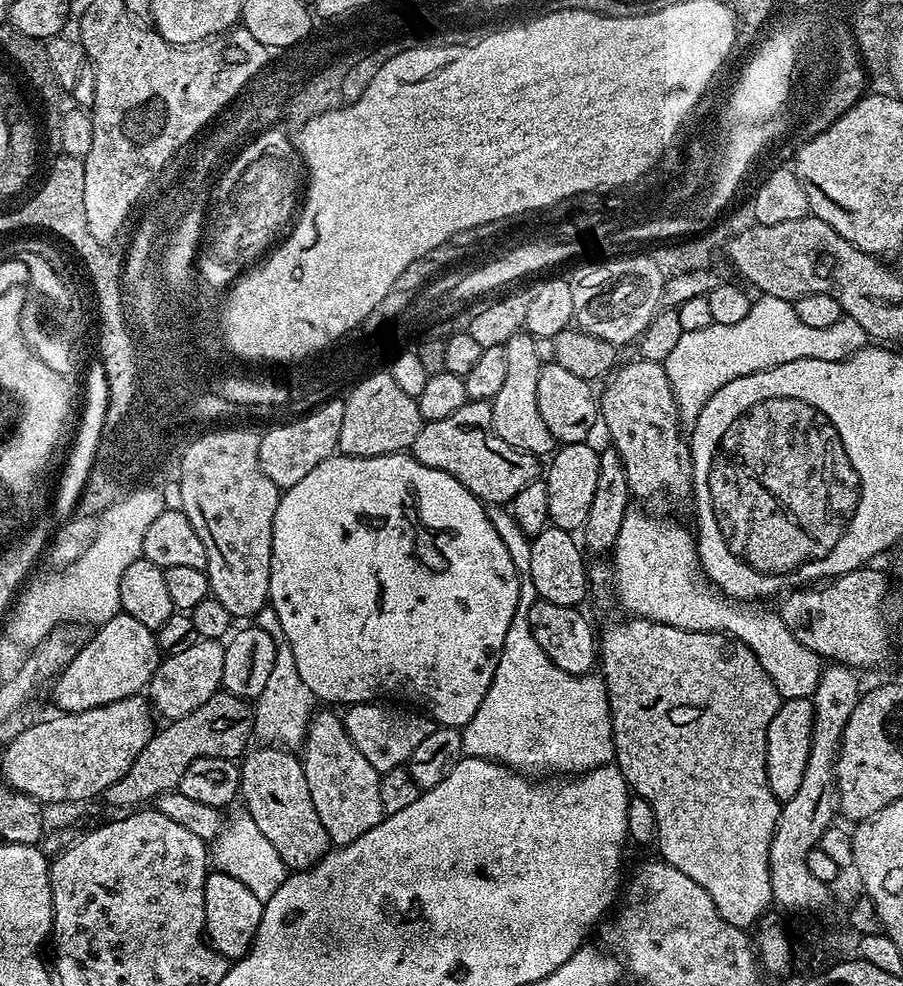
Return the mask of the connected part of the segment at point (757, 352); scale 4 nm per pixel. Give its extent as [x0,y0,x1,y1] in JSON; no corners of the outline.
[662,295,870,426]

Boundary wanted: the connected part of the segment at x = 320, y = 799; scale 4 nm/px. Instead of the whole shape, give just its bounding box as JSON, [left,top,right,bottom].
[302,711,385,845]

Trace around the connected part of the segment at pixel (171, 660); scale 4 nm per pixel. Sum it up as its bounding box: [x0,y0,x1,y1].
[146,640,226,722]

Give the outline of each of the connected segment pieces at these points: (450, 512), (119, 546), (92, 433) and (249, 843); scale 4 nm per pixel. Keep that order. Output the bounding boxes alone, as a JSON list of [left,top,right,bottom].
[[268,452,520,729],[6,504,144,645],[52,358,109,522],[210,810,286,901]]

